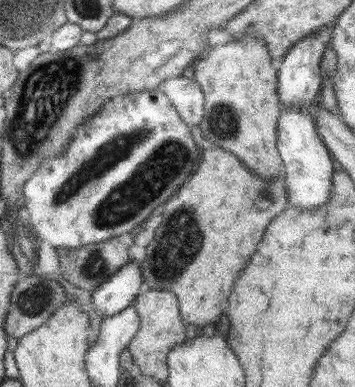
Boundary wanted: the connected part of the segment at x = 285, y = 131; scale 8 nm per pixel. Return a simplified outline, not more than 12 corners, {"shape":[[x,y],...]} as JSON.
{"shape":[[281,109],[277,149],[288,204],[332,198],[336,162],[306,109]]}

